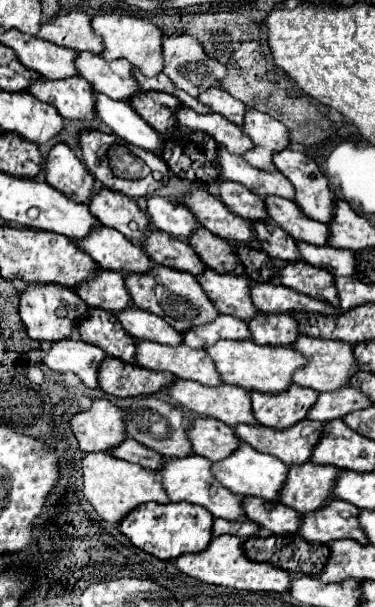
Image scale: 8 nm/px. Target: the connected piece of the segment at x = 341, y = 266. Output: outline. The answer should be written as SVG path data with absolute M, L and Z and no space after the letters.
M298 241L298 251L304 261L310 265L316 265L320 269L328 269L332 275L352 275L354 273L354 253L336 249L330 245L308 245L304 241Z

